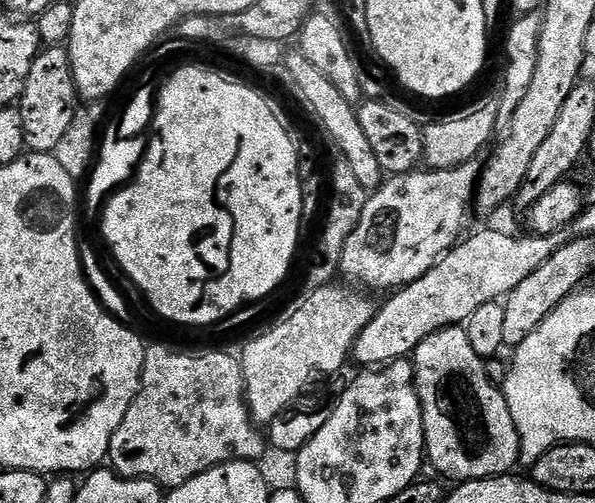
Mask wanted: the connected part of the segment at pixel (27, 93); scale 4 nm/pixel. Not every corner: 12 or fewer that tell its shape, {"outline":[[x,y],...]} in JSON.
{"outline":[[45,45],[20,93],[25,147],[56,151],[78,109],[63,45]]}

